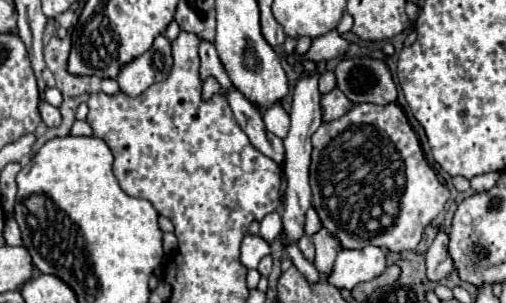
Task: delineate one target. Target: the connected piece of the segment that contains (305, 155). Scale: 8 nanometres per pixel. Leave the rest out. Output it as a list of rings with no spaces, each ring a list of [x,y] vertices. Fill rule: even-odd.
[[[304,72],[294,88],[294,100],[292,100],[292,110],[290,110],[290,132],[284,138],[284,148],[286,148],[286,178],[288,178],[288,188],[286,188],[286,204],[282,210],[282,222],[284,230],[290,242],[298,242],[298,238],[304,236],[304,216],[310,206],[310,154],[312,154],[312,144],[310,136],[318,130],[322,124],[322,114],[320,114],[320,92],[318,92],[318,72],[310,74]]]

